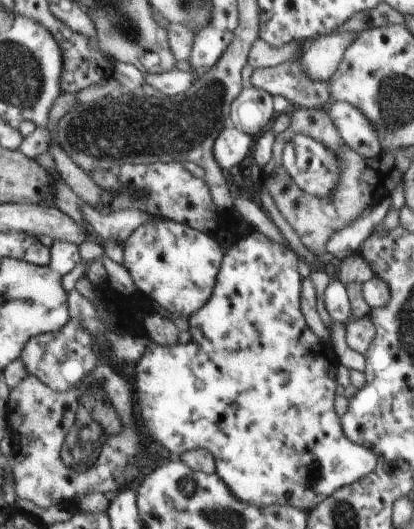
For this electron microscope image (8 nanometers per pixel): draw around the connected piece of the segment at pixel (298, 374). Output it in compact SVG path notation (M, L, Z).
M251 230L250 235L242 237L229 250L224 253L222 259L222 271L217 271L218 287L214 288L214 299L198 311L198 315L190 314L187 317L188 333L190 340L185 344L170 344L159 346L152 340L148 341L144 354L136 362L135 371L136 387L133 389L134 403L140 407L144 425L148 429L151 440L159 443L174 455L184 454L190 450L205 449L214 458L215 474L219 476L229 488L229 491L245 504L254 504L256 507L272 505L286 505L298 508L302 511L312 510L318 503L329 499L342 486L354 483L357 479L364 478L377 467L377 456L370 448L351 442L345 436L345 430L341 427L341 417L338 415L338 407L334 407L334 399L338 399L338 391L342 386L338 383L336 367L342 362L334 355L333 343L325 342L316 337L304 321L300 311L300 291L302 291L302 271L298 271L298 251L292 251L290 246L270 241L260 232Z

